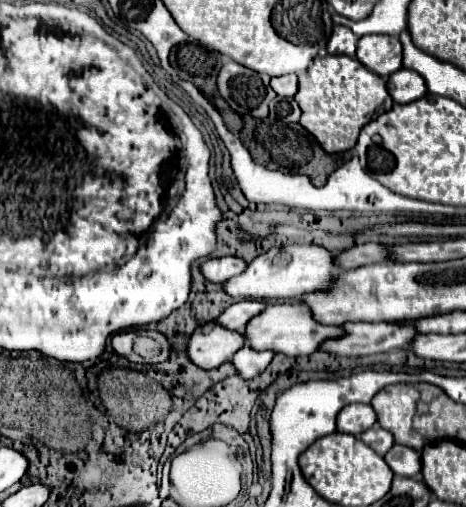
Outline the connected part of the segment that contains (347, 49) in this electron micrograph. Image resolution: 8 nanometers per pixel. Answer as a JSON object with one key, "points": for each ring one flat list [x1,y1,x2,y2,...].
{"points":[[333,26,333,34,327,42,329,54,355,56,355,46,357,46,357,36,347,26]]}

